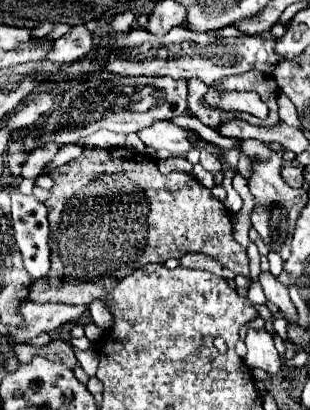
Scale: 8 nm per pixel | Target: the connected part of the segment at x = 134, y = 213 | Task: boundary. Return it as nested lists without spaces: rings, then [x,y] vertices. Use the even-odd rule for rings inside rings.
[[[96,149],[84,151],[78,159],[54,169],[50,177],[54,179],[54,187],[46,205],[52,265],[46,279],[38,279],[30,285],[30,293],[26,297],[30,303],[88,305],[94,299],[104,301],[108,279],[120,281],[126,273],[132,273],[146,263],[164,263],[168,257],[182,257],[190,251],[214,257],[236,275],[248,275],[248,255],[232,237],[230,211],[190,173],[162,175],[156,163],[144,153],[130,149]],[[102,187],[122,187],[122,191],[102,193]]]

